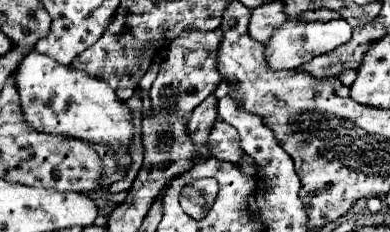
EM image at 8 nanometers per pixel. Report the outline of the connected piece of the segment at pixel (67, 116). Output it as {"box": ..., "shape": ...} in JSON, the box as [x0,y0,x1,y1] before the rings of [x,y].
{"box":[16,51,132,169],"shape":[[[32,51],[18,65],[18,81],[16,89],[20,93],[22,109],[26,121],[36,131],[46,131],[54,135],[70,135],[80,137],[90,143],[106,143],[114,149],[118,163],[128,169],[128,145],[132,139],[130,125],[130,109],[110,91],[110,87],[96,77],[90,77],[82,71],[68,69],[60,65],[56,59]]]}

